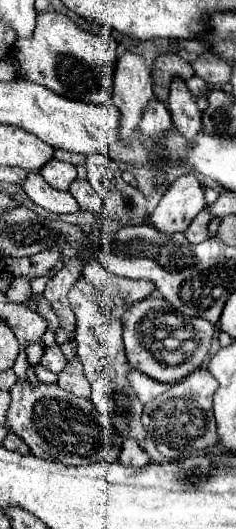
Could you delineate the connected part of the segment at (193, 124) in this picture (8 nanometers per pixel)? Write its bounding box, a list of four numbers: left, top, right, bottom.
[166,79,202,141]

